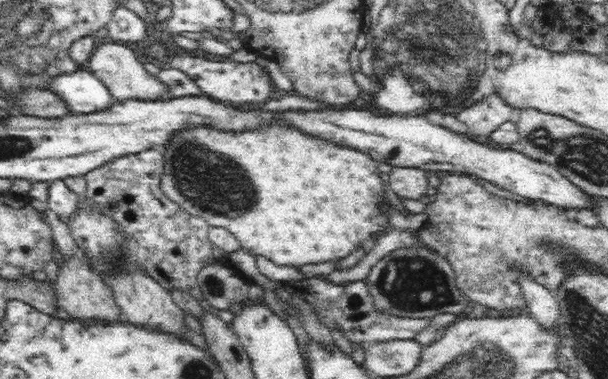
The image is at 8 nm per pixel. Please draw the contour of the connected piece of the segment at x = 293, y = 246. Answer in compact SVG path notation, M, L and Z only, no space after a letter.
M276 115L276 119L264 123L264 127L252 128L248 131L227 131L226 128L212 127L210 124L200 124L198 127L187 127L174 132L168 143L160 148L164 157L164 173L160 176L160 189L164 196L177 207L194 217L205 219L212 227L223 227L233 233L240 240L241 247L255 256L264 256L274 263L283 266L302 268L306 264L324 263L338 258L344 258L362 243L378 234L382 234L389 227L388 217L380 207L385 201L384 186L379 177L379 165L370 155L355 148L342 145L324 137L309 135L302 129L295 127L283 119L283 115Z

